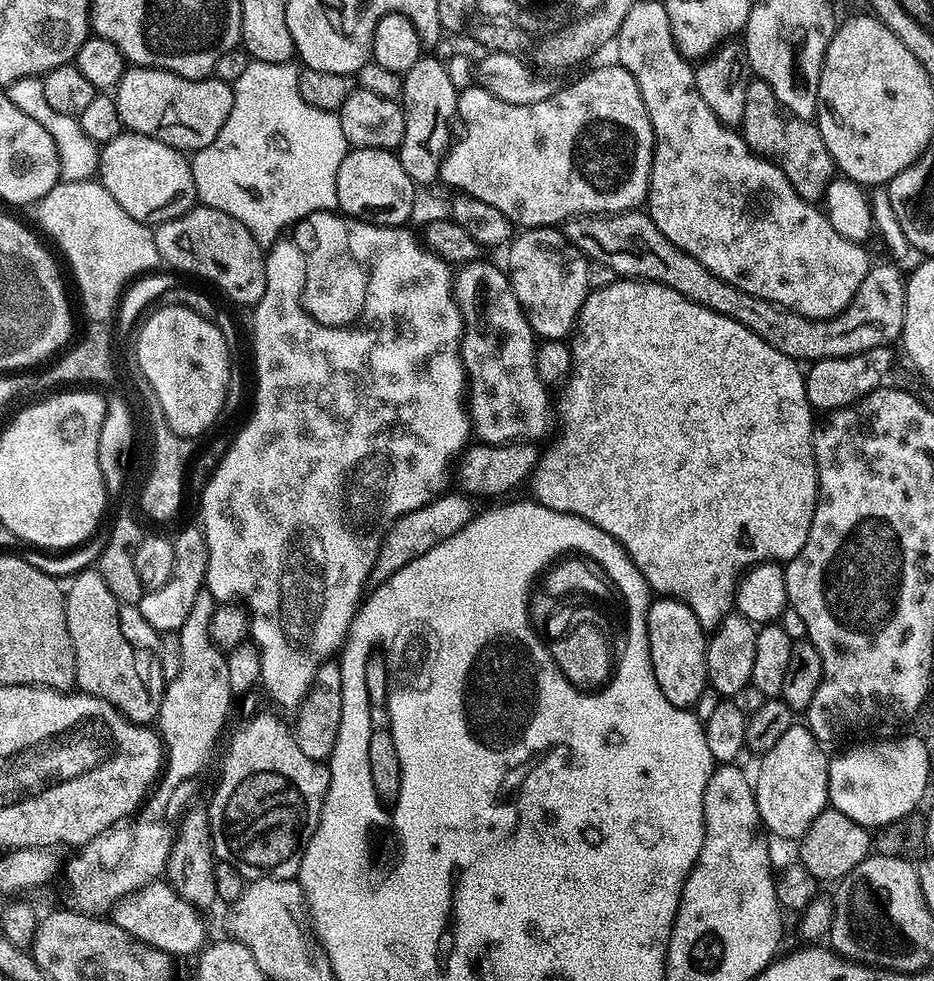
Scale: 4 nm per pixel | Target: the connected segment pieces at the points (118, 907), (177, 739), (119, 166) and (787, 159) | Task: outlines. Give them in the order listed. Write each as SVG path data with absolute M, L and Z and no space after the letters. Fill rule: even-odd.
M160 878L119 898L110 912L110 918L122 930L173 956L195 955L203 947L204 924L199 916L199 911L192 904L181 898L171 884Z
M208 591L200 592L198 598L194 598L194 607L191 608L190 615L186 617L186 622L182 622L179 630L182 666L178 666L178 674L175 678L167 681L164 697L160 703L158 735L166 749L166 767L148 796L152 802L152 808L160 808L160 800L164 800L164 796L168 796L168 792L172 792L172 788L176 788L180 780L185 781L184 776L188 778L188 772L192 772L195 777L203 773L204 763L211 756L212 747L215 746L216 739L219 738L220 731L228 720L228 711L232 708L234 693L227 674L227 658L210 636L210 618L217 603L218 601Z
M125 130L118 138L103 145L99 153L99 183L104 184L110 194L114 194L118 206L122 206L130 218L155 226L165 224L197 207L189 157L174 146L166 146L166 142L158 142L158 138L150 138L146 134Z
M752 78L748 81L746 110L738 128L748 147L757 156L771 158L803 200L823 201L824 191L830 186L838 169L832 161L832 155L826 150L826 142L822 142L819 128L812 120L793 116L787 108L781 106L774 90L770 90L766 82Z

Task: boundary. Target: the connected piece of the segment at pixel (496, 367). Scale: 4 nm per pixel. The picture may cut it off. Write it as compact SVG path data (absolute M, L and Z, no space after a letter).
M481 258L465 264L455 273L454 295L456 304L460 307L460 316L464 320L464 332L460 336L460 361L464 363L466 373L466 404L470 409L470 428L477 441L493 446L507 446L513 442L536 442L539 436L544 436L548 432L548 416L550 420L550 400L548 404L549 389L536 376L536 349L538 347L537 337L528 324L528 319L524 317L522 306L518 298L514 298L512 283L508 281L508 273L503 267L495 268L492 264L487 264L487 259Z

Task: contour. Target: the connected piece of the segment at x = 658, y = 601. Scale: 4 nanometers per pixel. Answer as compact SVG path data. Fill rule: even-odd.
M656 598L648 608L648 637L654 678L658 678L662 694L666 694L666 702L691 709L709 687L706 629L700 625L698 618L694 618L694 610L690 610L690 606L677 600Z

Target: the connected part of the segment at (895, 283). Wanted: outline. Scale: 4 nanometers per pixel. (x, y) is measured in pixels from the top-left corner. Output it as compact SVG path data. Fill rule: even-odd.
M633 210L572 218L565 223L564 233L584 256L593 263L610 266L610 270L614 270L617 277L649 280L655 284L670 286L670 290L678 290L678 294L690 298L696 304L734 318L739 324L758 334L762 342L770 342L774 350L782 350L782 354L797 362L815 362L862 354L874 347L891 345L891 340L899 341L904 331L906 276L892 262L873 263L866 278L862 278L862 286L858 286L854 298L850 298L850 302L837 316L825 320L807 320L802 314L791 312L789 308L771 304L762 298L754 298L754 294L746 294L706 270L706 266L702 266L698 258L674 246L674 242L670 242L670 238L666 238L666 234L662 234L662 230L654 226L647 211Z

